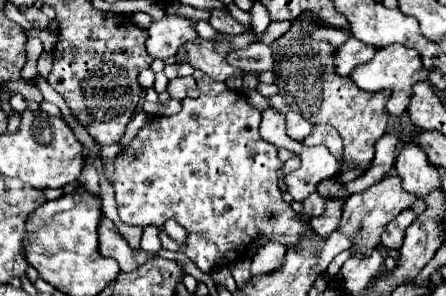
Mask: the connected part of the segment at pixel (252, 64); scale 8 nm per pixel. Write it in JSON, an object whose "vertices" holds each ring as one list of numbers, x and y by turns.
{"vertices":[[253,43,247,49,241,51,233,51,227,57,235,67,241,67,245,73,249,71,269,71,273,69,273,55,271,55,271,47,263,45,263,43]]}

